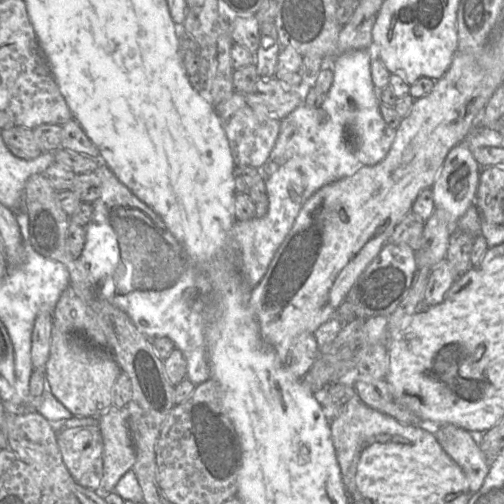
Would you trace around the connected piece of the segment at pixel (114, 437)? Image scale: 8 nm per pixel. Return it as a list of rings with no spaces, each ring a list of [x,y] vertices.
[[[112,405],[98,417],[103,438],[103,491],[113,492],[121,477],[135,463],[135,449],[129,428],[127,406]]]

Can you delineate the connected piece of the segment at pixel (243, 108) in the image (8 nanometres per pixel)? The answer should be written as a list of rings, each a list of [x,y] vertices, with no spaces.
[[[235,90],[230,97],[216,105],[215,110],[228,139],[235,165],[261,170],[278,138],[281,120],[257,113],[248,105],[244,95]]]

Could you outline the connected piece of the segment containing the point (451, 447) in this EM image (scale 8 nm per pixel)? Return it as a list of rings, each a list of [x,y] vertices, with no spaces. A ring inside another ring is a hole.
[[[453,424],[432,425],[432,432],[447,455],[464,472],[471,493],[477,492],[489,473],[491,461],[471,433]]]

